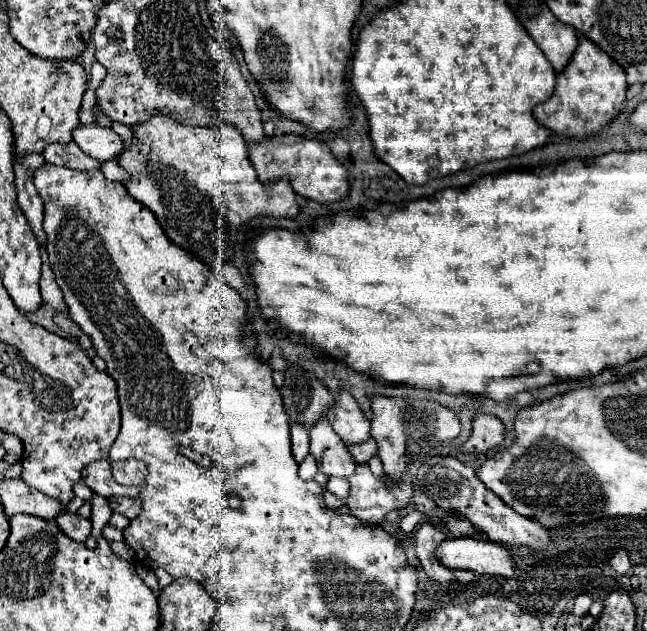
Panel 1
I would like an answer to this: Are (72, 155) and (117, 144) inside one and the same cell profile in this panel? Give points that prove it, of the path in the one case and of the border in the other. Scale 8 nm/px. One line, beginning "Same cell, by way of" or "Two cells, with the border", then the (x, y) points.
Two cells, with the border (73, 141), (84, 154), (95, 158), (101, 163)

